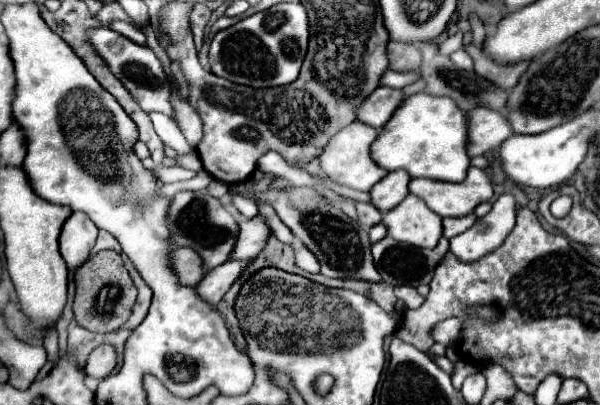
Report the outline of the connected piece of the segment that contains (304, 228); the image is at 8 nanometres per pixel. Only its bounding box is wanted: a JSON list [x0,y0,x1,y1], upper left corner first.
[255,186,381,280]

